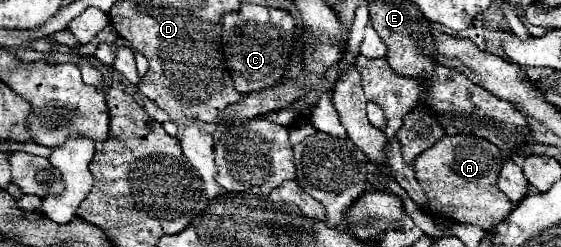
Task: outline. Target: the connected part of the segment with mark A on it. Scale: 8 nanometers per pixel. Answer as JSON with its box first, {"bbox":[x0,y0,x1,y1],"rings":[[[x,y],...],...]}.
{"bbox":[414,134,512,230],"rings":[[[458,134],[444,136],[424,154],[420,154],[420,158],[414,162],[414,172],[428,196],[430,212],[450,220],[480,226],[482,230],[492,230],[496,222],[502,222],[512,210],[512,204],[496,184],[502,164],[504,156],[494,144],[478,136]]]}

